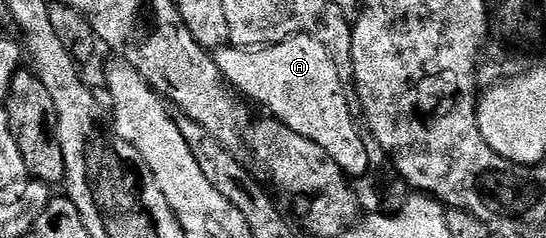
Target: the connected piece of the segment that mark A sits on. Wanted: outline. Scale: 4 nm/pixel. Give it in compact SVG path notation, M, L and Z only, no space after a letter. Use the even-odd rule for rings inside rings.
M291 36L265 48L224 46L214 53L214 58L224 80L236 93L242 94L252 105L268 108L271 111L268 113L289 126L289 130L297 130L297 134L317 142L317 146L337 162L344 176L363 176L370 170L368 141L351 117L347 92L339 77L340 65L324 44L312 36Z

